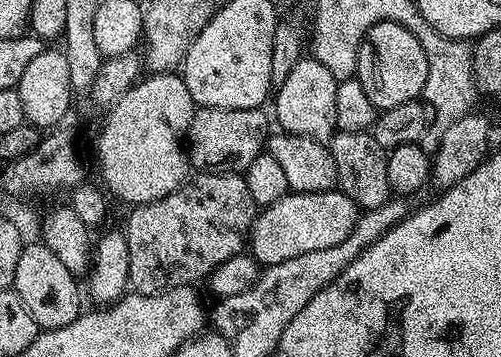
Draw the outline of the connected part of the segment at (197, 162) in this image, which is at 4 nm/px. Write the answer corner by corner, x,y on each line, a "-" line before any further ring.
198,107
197,110
195,110
194,116
192,117
192,121
190,122
190,127
186,131
185,142
188,144
188,163
189,163
189,166
191,168
193,168
193,170
195,172
198,172
198,173
205,173
208,171
211,171
212,173
228,173
229,175
236,175
239,173
245,173
245,171
248,169
248,165
252,165
252,161
256,161
256,157
258,155
263,154
263,152
266,151
266,141
267,141
268,136
271,134
272,128
270,128
271,120
268,118
268,115
267,115
268,120
266,120
266,115
264,112
265,112
265,110
262,110
262,109
259,109
256,107
253,107
252,109
216,109
215,107

